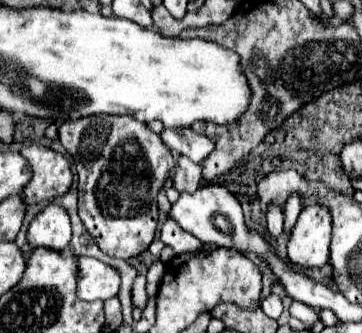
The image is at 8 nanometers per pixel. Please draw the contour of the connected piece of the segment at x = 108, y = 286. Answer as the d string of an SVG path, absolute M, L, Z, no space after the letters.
M80 256L78 258L78 288L76 294L84 302L94 302L94 300L108 300L118 294L120 286L120 274L112 266Z

